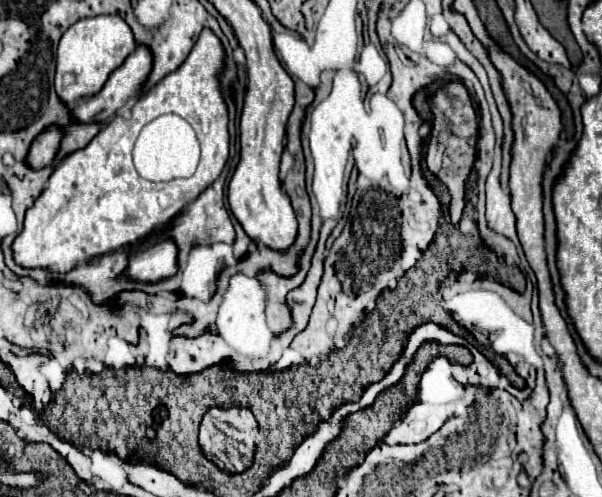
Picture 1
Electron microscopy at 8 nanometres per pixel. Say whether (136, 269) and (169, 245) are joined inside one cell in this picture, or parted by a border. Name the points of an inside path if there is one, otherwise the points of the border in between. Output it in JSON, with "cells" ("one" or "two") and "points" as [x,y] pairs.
{"cells":"one","points":[[154,261]]}

